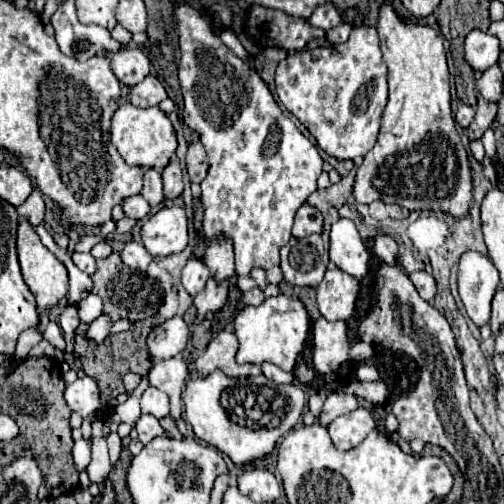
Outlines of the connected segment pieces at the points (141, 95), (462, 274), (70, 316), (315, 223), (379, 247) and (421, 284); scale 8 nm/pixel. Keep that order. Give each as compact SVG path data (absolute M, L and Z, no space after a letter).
M147 76L143 82L133 86L131 94L129 94L131 104L135 104L139 108L157 106L165 98L167 98L167 92L165 92L163 84L159 82L159 78L155 78L155 76Z
M465 252L459 260L459 296L467 316L481 328L489 324L491 300L499 286L499 272L491 258L479 252Z
M67 306L65 312L61 312L59 316L59 326L63 330L65 340L71 344L75 338L75 328L79 326L79 316L77 316L77 308L75 306Z
M303 204L299 212L295 214L295 224L293 224L293 236L295 238L305 238L309 234L321 234L323 232L323 218L321 212L309 204Z
M377 236L377 238L375 238L373 252L375 252L385 264L391 264L391 262L397 262L399 246L397 246L397 242L395 242L391 236Z
M421 270L421 272L413 272L413 274L409 274L409 278L411 278L413 286L417 288L419 296L421 296L423 300L431 302L433 296L435 296L435 290L437 290L437 286L435 286L435 278L433 278L431 274L423 272L423 270Z

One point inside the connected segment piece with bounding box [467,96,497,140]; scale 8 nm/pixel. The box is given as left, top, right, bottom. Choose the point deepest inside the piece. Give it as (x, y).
(486, 111)

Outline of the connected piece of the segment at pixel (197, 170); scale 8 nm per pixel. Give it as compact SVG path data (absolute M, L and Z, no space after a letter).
M193 142L189 144L189 152L187 152L187 172L191 182L203 182L203 178L207 176L207 158L205 158L205 148L201 146L201 142Z

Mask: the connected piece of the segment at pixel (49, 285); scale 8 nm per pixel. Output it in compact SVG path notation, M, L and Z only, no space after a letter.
M19 218L19 228L17 228L17 256L19 256L23 280L29 286L29 290L33 292L39 308L55 306L61 298L67 296L67 268L55 258L53 252L49 252L41 244L37 232L33 230L33 226L25 218Z

